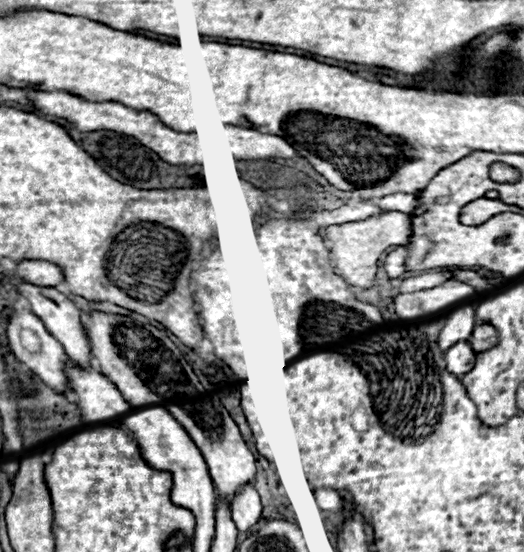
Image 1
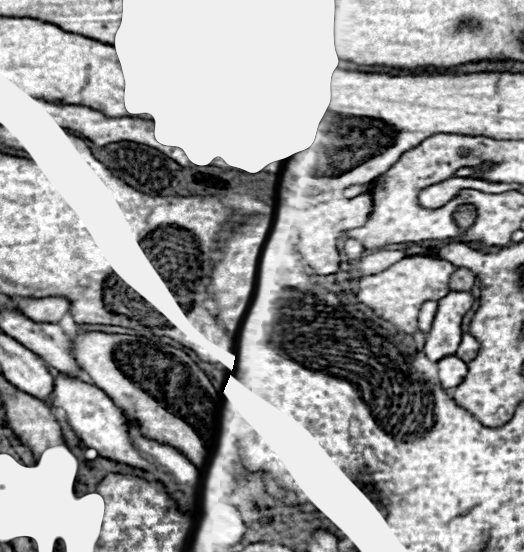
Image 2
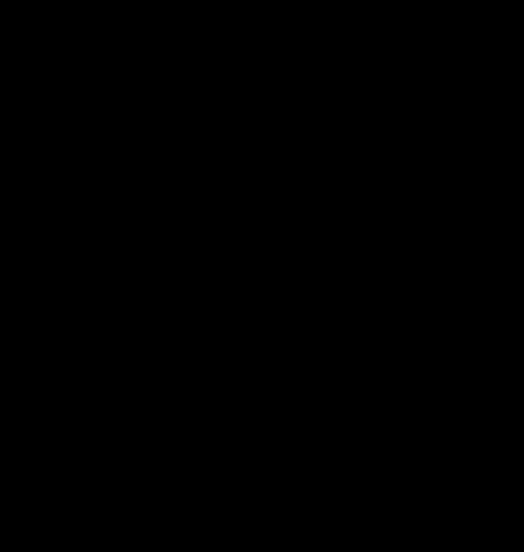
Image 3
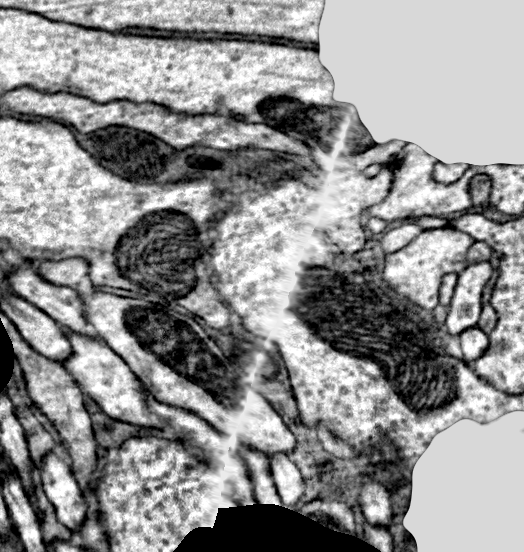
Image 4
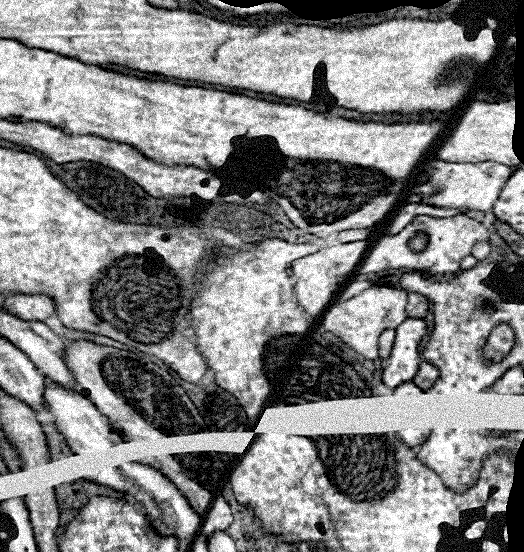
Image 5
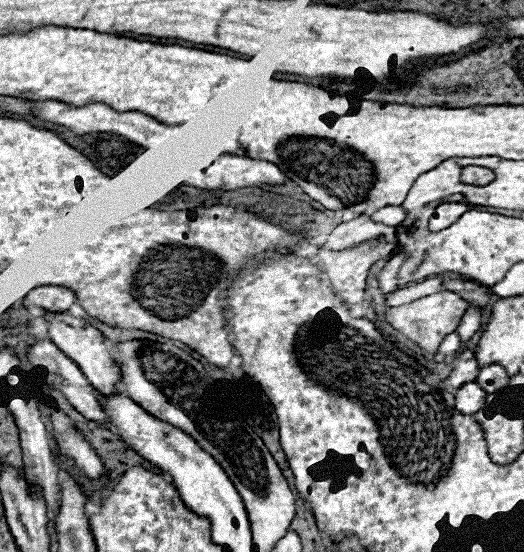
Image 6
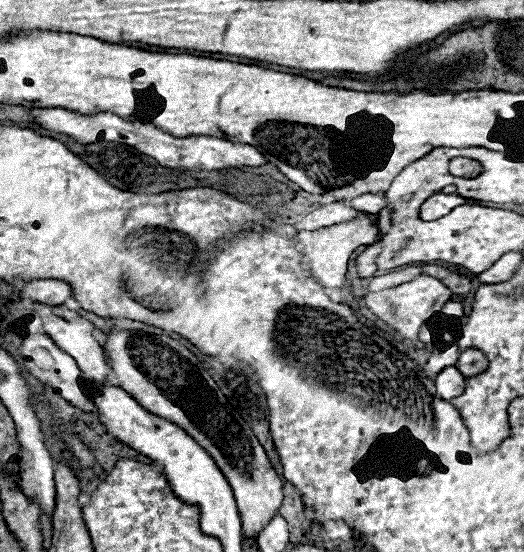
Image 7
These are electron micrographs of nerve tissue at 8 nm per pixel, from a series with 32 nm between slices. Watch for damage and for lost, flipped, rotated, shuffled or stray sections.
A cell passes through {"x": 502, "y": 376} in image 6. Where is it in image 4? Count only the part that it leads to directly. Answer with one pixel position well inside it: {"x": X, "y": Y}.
{"x": 488, "y": 322}

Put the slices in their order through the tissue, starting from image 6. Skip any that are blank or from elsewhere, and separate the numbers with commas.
6, 7, 1, 5, 2, 4

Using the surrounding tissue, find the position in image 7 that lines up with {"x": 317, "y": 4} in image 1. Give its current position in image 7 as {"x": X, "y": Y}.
{"x": 278, "y": 15}

